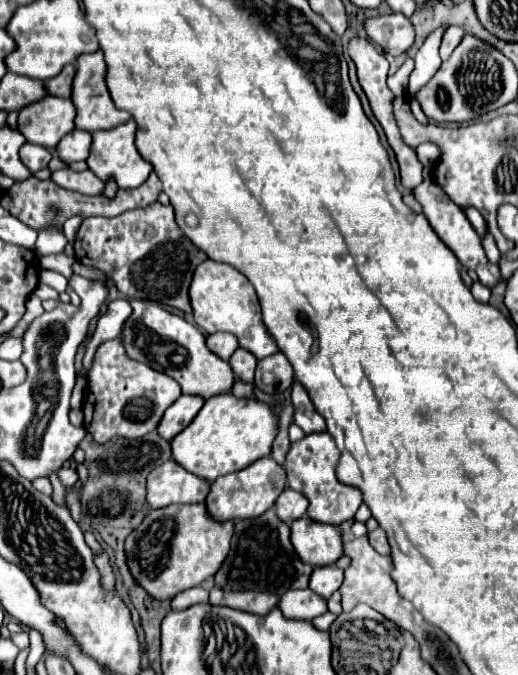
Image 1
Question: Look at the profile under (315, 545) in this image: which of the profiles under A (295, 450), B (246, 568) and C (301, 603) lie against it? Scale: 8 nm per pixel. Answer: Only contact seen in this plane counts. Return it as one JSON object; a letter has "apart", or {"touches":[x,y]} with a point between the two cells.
{"A":{"touches":[321,521]},"B":{"touches":[296,551]},"C":"apart"}

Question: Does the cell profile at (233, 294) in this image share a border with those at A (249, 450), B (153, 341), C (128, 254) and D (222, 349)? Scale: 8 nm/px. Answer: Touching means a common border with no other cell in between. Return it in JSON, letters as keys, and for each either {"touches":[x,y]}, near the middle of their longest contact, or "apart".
{"A":"apart","B":{"touches":[200,328]},"C":{"touches":[189,285]},"D":{"touches":[229,333]}}

